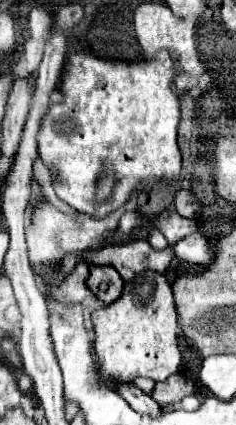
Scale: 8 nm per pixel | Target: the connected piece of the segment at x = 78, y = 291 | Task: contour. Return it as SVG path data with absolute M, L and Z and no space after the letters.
M78 261L76 267L72 269L72 273L68 275L68 283L64 283L64 287L56 291L56 297L62 299L62 295L64 295L64 301L84 303L88 297L92 297L90 289L88 289L86 283L84 283L88 275L89 269L88 265L86 265L86 261Z

